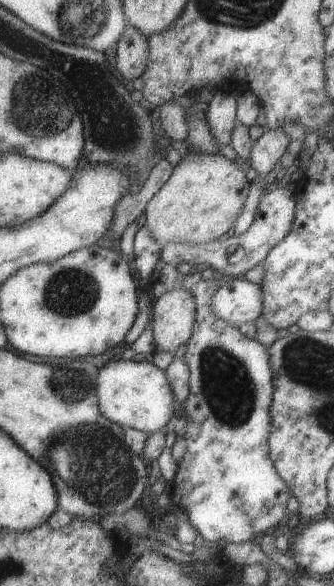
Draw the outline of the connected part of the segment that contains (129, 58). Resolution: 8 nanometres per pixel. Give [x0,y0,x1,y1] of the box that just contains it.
[116,24,149,80]

